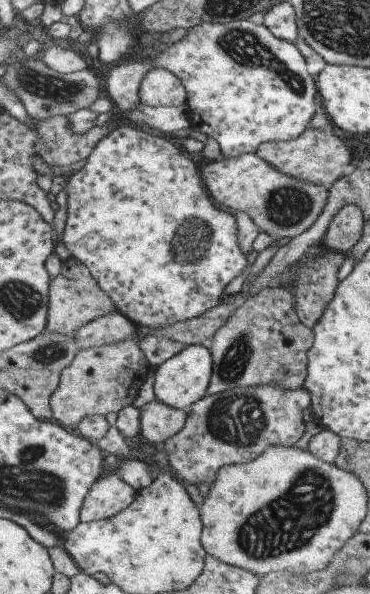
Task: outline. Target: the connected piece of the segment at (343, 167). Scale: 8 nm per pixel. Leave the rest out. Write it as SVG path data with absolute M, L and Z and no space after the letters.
M309 128L299 139L293 141L268 141L260 145L256 154L275 166L282 174L315 185L334 184L350 171L350 149L329 132Z

